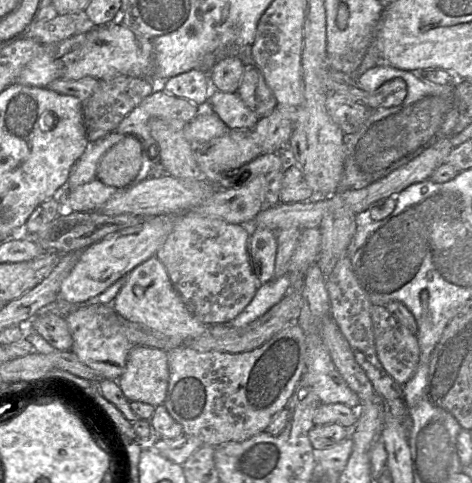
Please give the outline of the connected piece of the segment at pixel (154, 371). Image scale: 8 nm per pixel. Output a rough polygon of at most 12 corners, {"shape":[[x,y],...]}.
{"shape":[[134,346],[117,382],[130,402],[163,404],[167,352]]}

